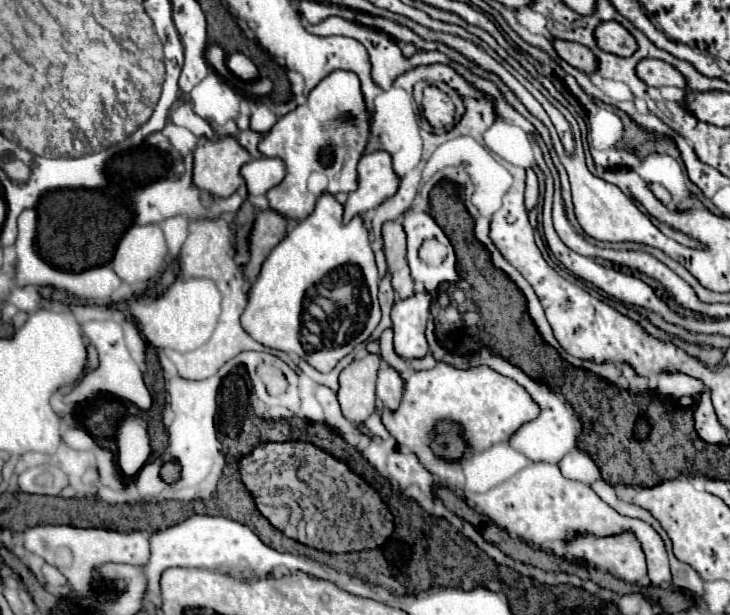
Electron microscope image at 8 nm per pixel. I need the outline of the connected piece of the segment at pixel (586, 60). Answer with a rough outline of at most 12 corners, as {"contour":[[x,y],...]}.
{"contour":[[552,39],[560,59],[592,73],[598,65],[592,51],[580,43]]}

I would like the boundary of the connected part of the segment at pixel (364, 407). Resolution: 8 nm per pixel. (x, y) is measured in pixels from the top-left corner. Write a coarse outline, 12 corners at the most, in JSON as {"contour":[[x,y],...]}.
{"contour":[[364,355],[340,373],[342,415],[364,423],[376,409],[380,361]]}

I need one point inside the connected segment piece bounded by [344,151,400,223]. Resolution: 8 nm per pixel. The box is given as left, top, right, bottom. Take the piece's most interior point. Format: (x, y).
(377, 181)

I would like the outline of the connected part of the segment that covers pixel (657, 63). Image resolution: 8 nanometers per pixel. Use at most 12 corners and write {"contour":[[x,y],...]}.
{"contour":[[642,59],[636,75],[650,87],[674,85],[684,77],[660,59]]}

